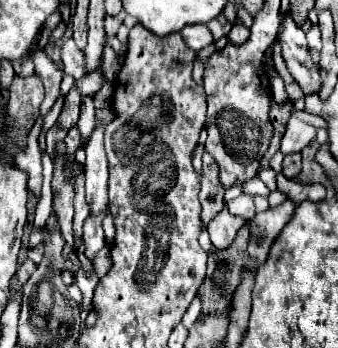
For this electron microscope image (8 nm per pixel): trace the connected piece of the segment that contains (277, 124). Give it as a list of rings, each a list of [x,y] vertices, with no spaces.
[[[287,101],[285,105],[277,105],[277,103],[271,105],[269,117],[271,117],[271,123],[273,123],[273,127],[275,127],[275,133],[273,133],[269,151],[265,153],[265,157],[263,157],[263,161],[261,161],[261,167],[263,167],[263,169],[269,167],[271,155],[273,155],[275,151],[279,151],[279,141],[281,141],[281,135],[283,135],[283,131],[285,131],[285,123],[287,123],[287,119],[291,117],[291,111],[293,111],[293,105],[291,105],[289,101]]]

